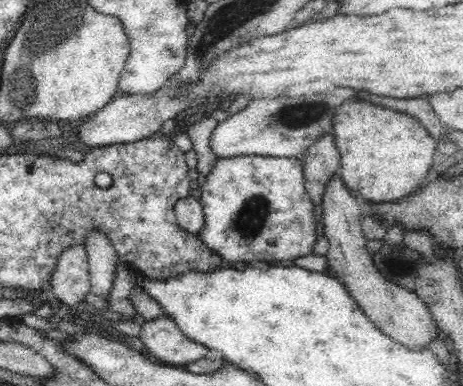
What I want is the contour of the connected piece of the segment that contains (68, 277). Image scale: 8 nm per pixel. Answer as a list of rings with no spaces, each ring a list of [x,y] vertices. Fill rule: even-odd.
[[[81,244],[67,248],[59,256],[51,284],[61,304],[74,307],[85,303],[91,289],[87,252]]]

